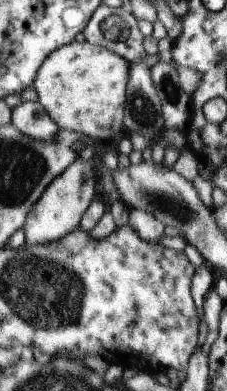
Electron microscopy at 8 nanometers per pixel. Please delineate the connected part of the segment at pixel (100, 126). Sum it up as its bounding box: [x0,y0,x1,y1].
[35,41,130,140]

